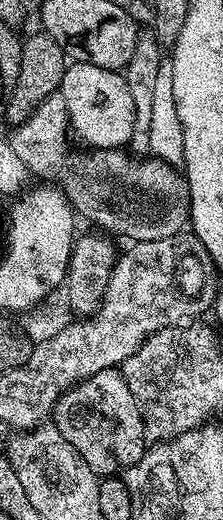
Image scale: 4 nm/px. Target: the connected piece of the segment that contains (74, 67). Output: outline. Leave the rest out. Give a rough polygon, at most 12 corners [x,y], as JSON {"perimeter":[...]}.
{"perimeter":[[71,62],[70,131],[88,149],[123,148],[134,106],[122,71]]}

